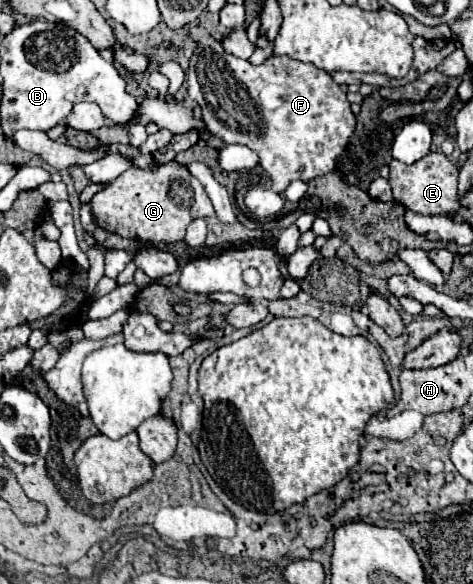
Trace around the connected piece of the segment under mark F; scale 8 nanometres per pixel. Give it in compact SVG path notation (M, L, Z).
M200 26L190 28L190 36L198 42L198 46L190 58L188 96L202 108L202 120L210 136L218 136L226 144L244 144L254 150L260 156L260 166L270 176L274 190L280 194L294 180L310 182L312 178L334 170L354 132L356 116L350 110L346 94L328 72L290 56L270 56L260 66L254 66L248 60L226 54L222 44Z

